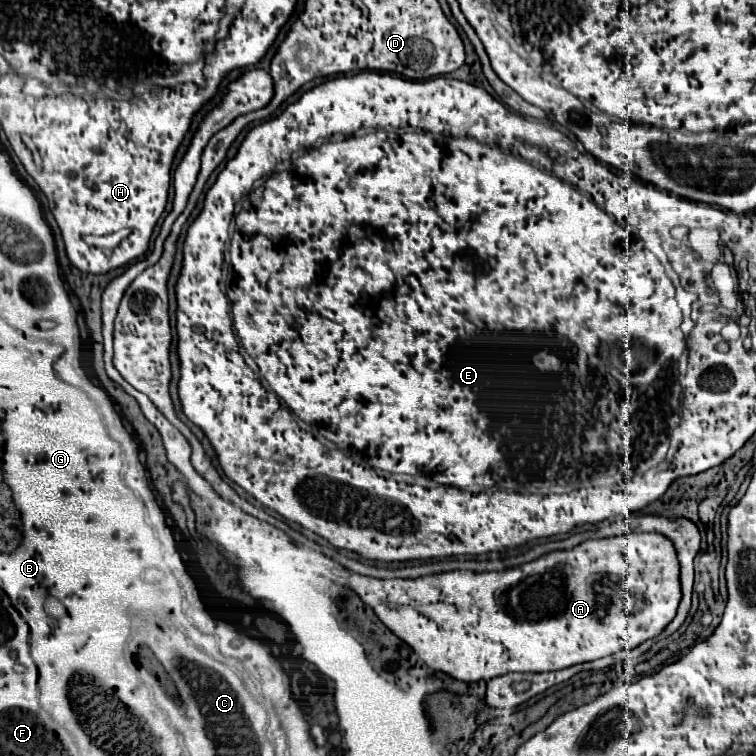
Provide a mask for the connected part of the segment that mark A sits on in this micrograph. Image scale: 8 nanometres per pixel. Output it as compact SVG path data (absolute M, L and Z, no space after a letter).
M248 70L244 72L236 82L232 82L228 86L228 94L222 98L222 102L204 118L204 122L200 124L198 132L192 138L192 144L186 152L186 156L182 158L180 166L174 172L174 208L170 212L170 216L164 218L162 222L162 230L154 240L154 250L150 252L148 258L138 260L136 264L132 264L124 274L120 274L118 278L114 278L108 288L102 294L102 320L104 320L104 364L106 364L106 372L108 376L120 384L130 396L134 396L144 412L144 416L148 418L148 422L152 422L164 442L168 460L186 476L188 486L200 494L212 508L214 516L226 516L232 518L234 522L238 522L238 530L236 536L250 548L262 550L266 556L274 558L274 560L282 560L282 562L290 562L294 566L300 566L300 570L310 570L314 574L320 574L324 578L330 578L336 584L348 586L350 590L354 590L360 600L370 606L374 610L374 614L390 628L390 632L394 636L398 636L402 642L406 642L416 654L418 658L432 670L440 670L456 680L462 682L478 682L478 680L490 680L496 676L504 676L508 672L552 672L552 670L562 670L580 662L588 662L588 660L598 660L610 654L616 654L620 650L632 650L636 646L640 646L642 642L656 638L660 632L664 632L664 628L672 622L672 618L676 616L680 598L682 598L682 586L680 586L680 562L676 558L676 548L672 548L672 540L664 538L664 534L656 534L656 532L640 532L640 534L622 534L622 536L610 536L610 538L598 538L598 540L584 540L582 544L570 548L570 550L554 550L548 552L532 562L526 562L522 566L514 566L514 568L506 568L502 572L468 572L468 570L450 570L450 572L440 572L440 574L430 574L430 576L420 576L420 578L392 578L392 580L382 580L382 578L372 578L372 576L362 576L356 574L344 566L340 566L338 562L334 562L332 558L324 556L318 550L312 550L308 546L298 546L294 544L286 532L282 532L280 528L262 522L246 512L242 512L240 508L236 508L234 504L230 504L228 500L224 500L220 494L216 494L216 490L212 488L212 484L208 480L204 480L196 468L190 462L192 456L192 448L188 446L188 440L180 434L180 430L176 430L176 426L172 426L172 422L168 422L164 418L164 414L160 414L160 410L152 404L152 400L148 400L148 396L144 396L142 392L138 392L136 388L132 388L122 376L120 372L114 368L112 364L112 334L114 334L114 318L118 314L118 306L120 300L124 296L124 290L132 284L132 280L142 274L148 266L156 264L162 256L162 244L168 238L174 220L182 214L182 210L188 204L188 198L192 194L192 188L196 184L198 172L200 172L200 158L204 152L204 146L208 144L208 140L222 130L224 126L232 124L238 116L260 110L264 106L268 106L268 102L272 100L272 90L274 90L274 80L268 74L268 70Z

